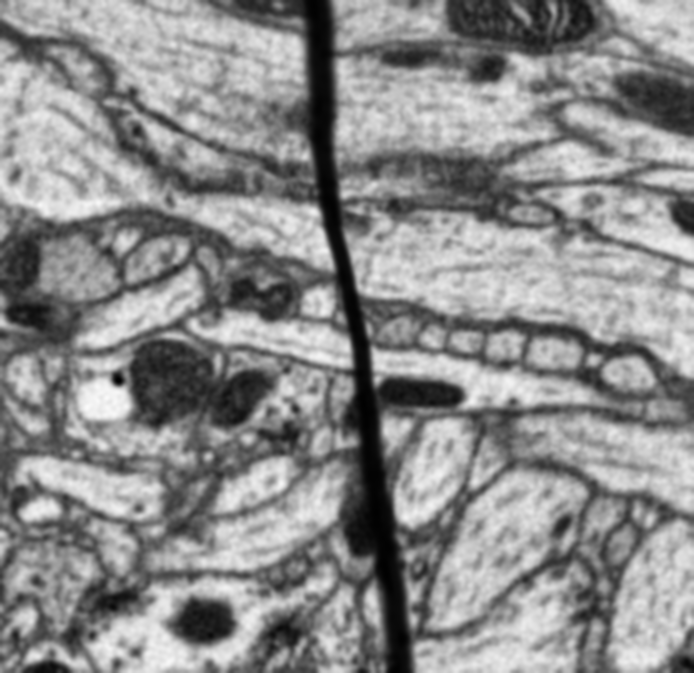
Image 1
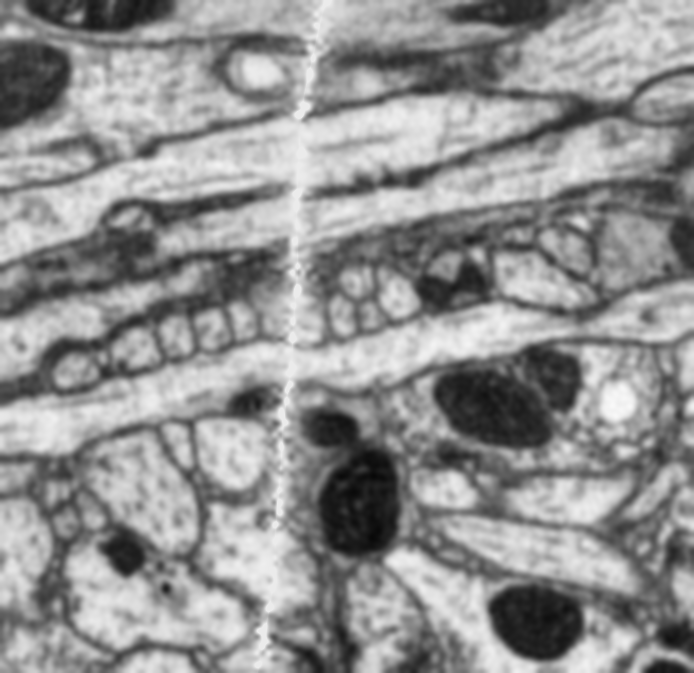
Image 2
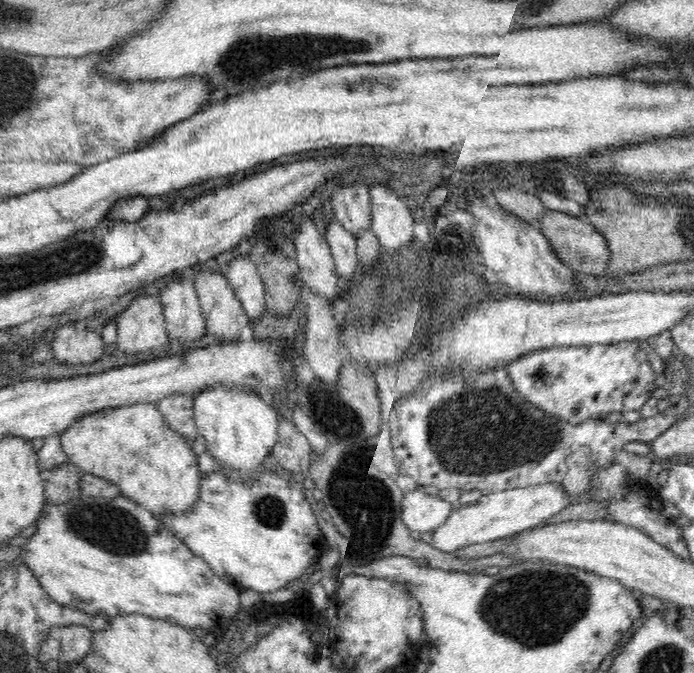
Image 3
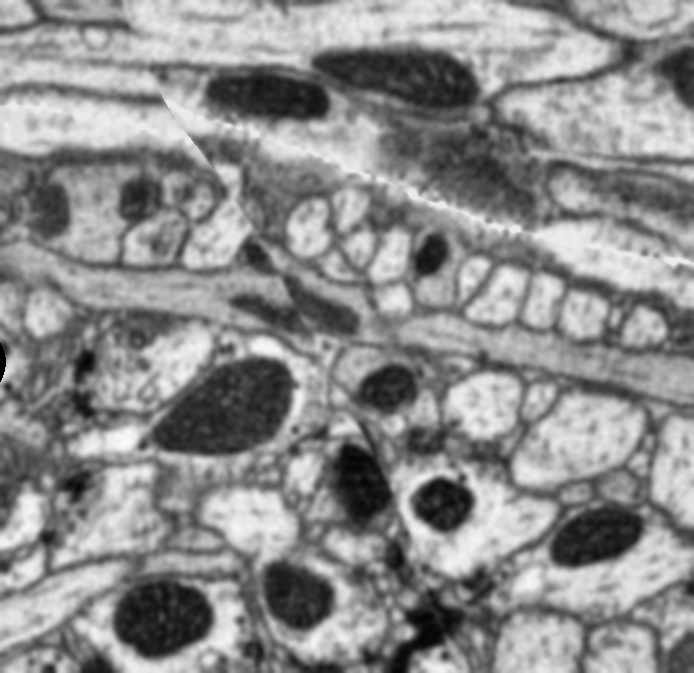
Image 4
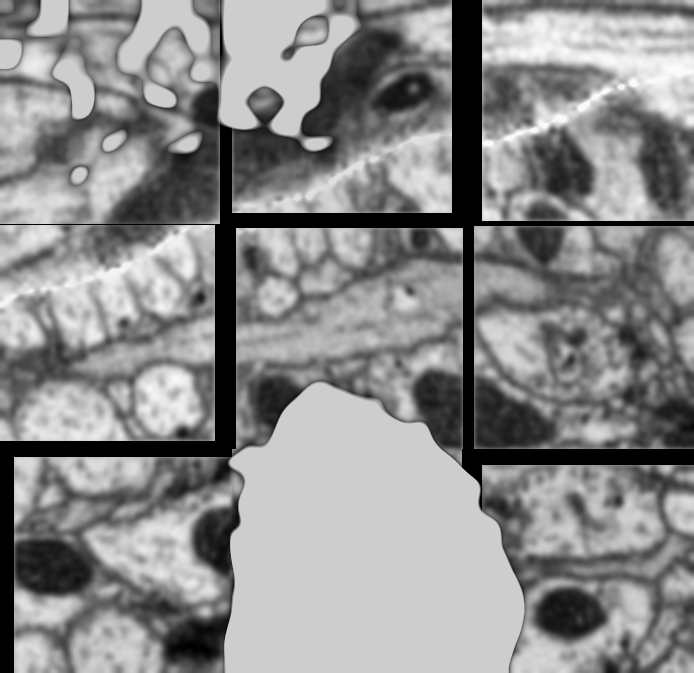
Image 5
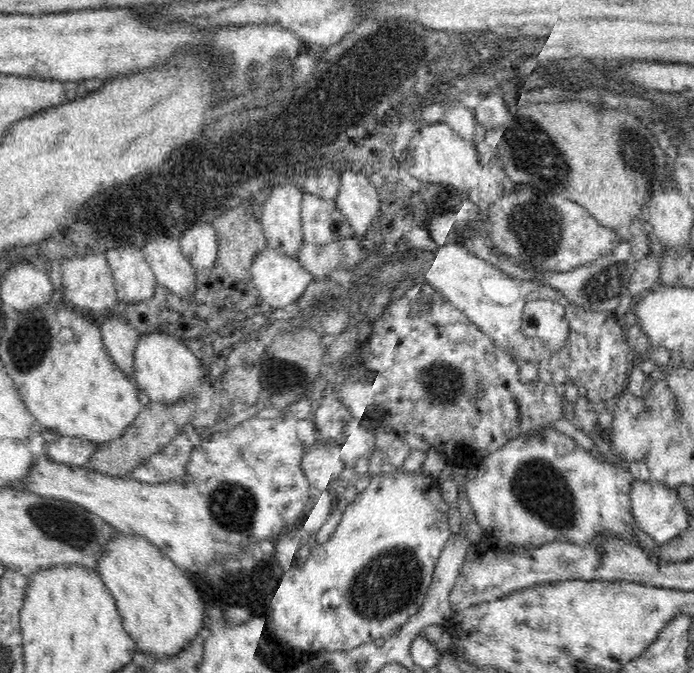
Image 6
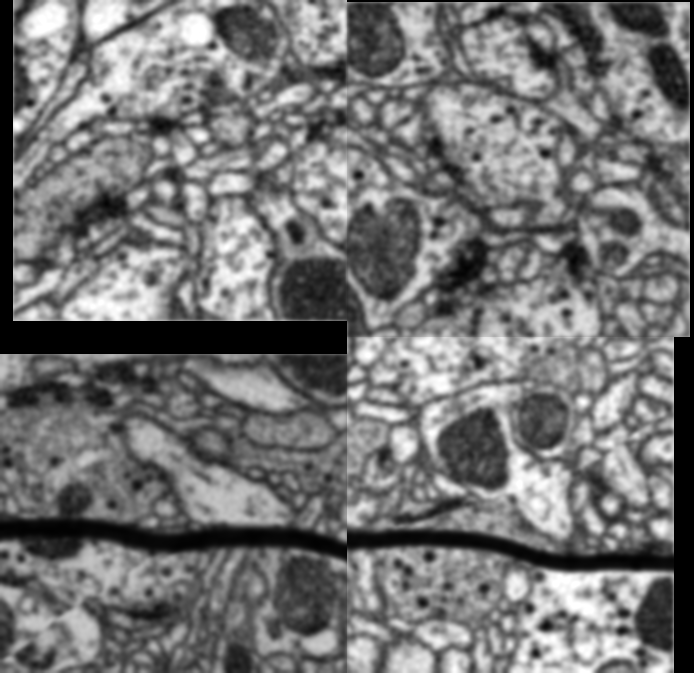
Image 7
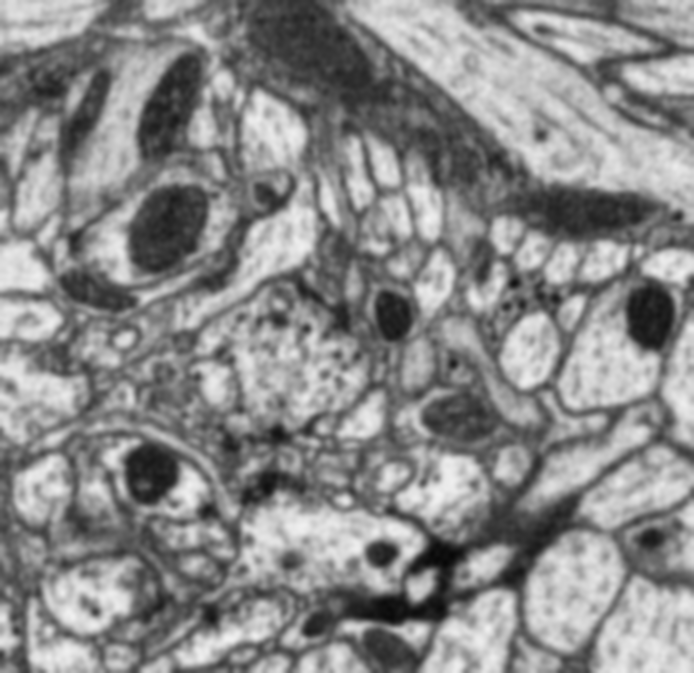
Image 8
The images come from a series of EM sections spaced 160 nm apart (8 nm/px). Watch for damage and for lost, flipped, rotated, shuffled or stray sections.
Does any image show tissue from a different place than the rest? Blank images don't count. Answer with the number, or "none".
7

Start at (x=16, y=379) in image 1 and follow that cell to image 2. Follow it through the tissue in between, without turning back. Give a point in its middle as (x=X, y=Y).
(x=692, y=354)

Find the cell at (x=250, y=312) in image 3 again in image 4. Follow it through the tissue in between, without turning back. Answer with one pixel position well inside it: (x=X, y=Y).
(x=475, y=271)

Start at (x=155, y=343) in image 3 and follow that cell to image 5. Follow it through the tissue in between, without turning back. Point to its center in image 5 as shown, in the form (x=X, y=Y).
(x=78, y=324)

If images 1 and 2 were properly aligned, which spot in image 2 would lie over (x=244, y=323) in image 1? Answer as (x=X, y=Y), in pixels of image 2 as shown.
(x=487, y=332)

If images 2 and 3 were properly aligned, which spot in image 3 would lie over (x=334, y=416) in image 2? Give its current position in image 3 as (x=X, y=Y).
(x=354, y=416)

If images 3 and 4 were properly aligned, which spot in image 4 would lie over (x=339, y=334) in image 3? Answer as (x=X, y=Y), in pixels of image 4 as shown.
(x=361, y=333)

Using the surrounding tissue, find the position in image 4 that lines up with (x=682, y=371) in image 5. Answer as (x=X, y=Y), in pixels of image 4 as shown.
(x=46, y=379)

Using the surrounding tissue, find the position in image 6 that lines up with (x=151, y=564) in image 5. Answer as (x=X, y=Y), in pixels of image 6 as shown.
(x=181, y=533)

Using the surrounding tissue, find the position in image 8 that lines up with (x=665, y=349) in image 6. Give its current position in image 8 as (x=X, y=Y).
(x=16, y=349)

